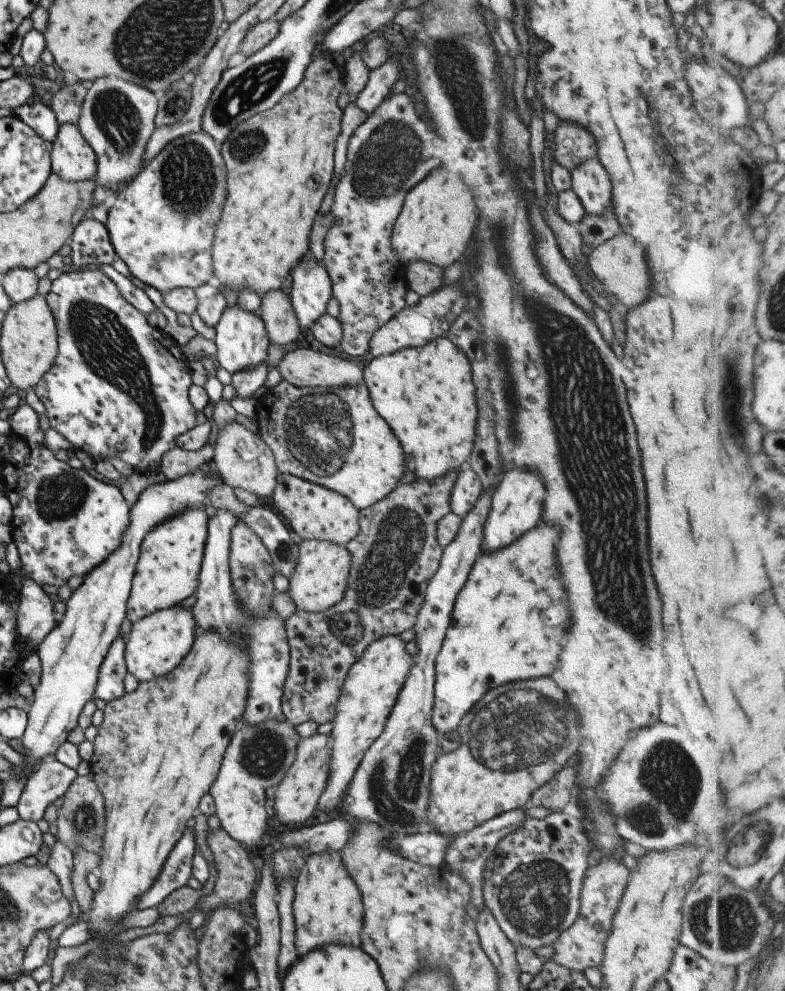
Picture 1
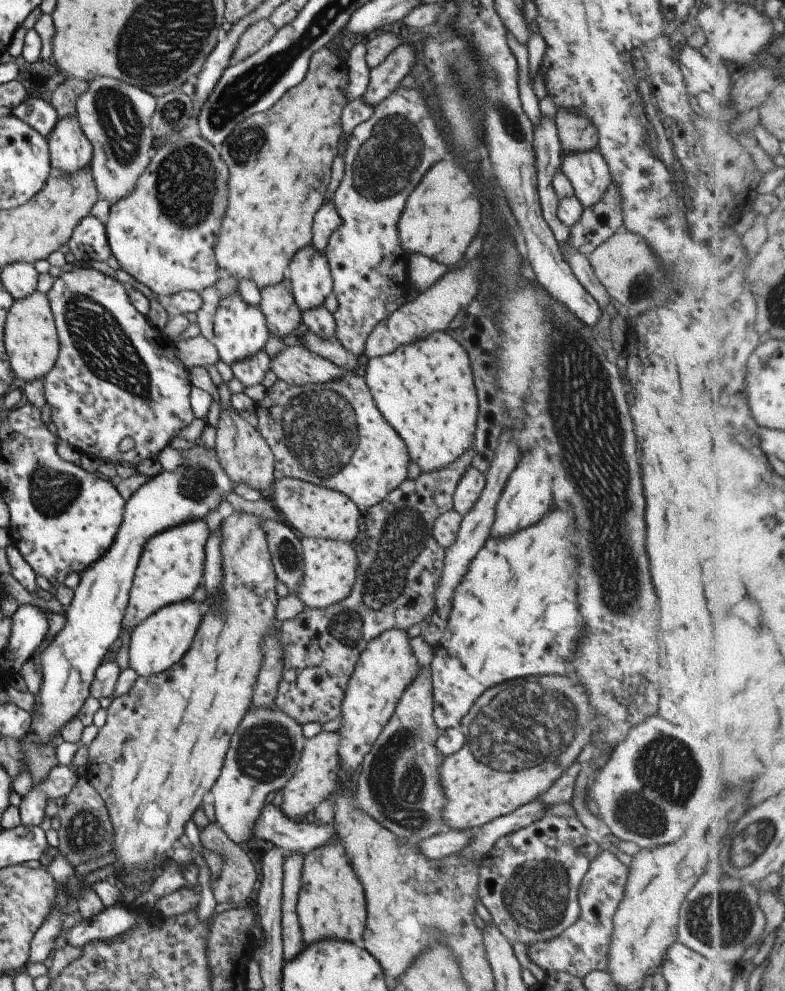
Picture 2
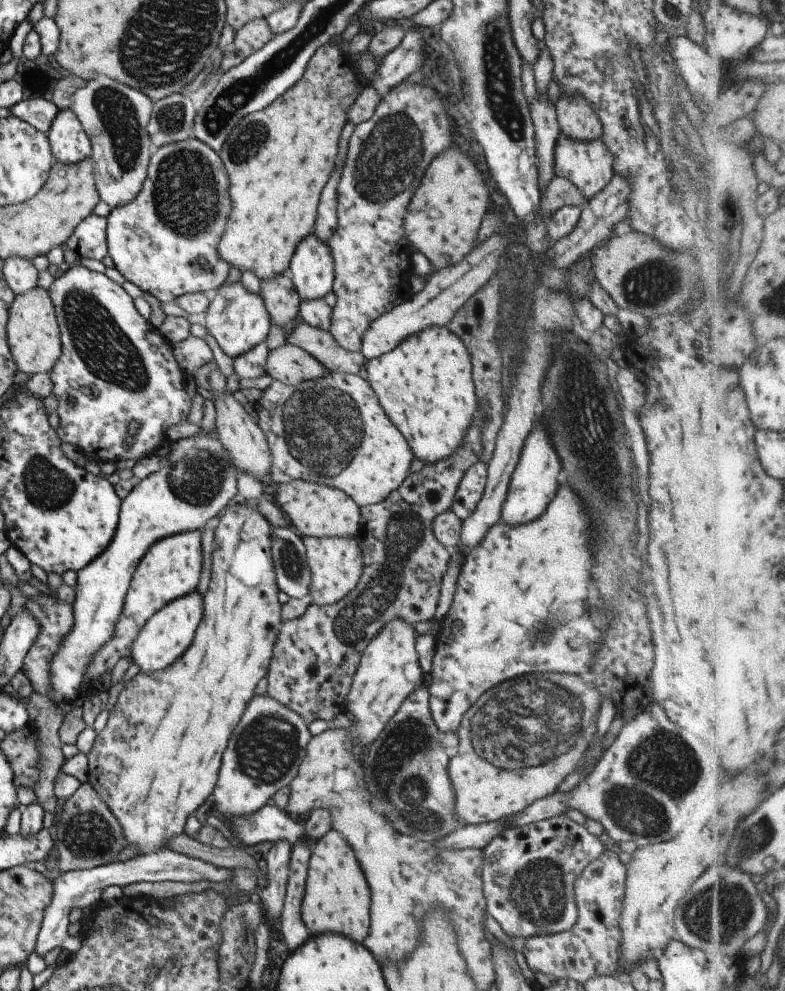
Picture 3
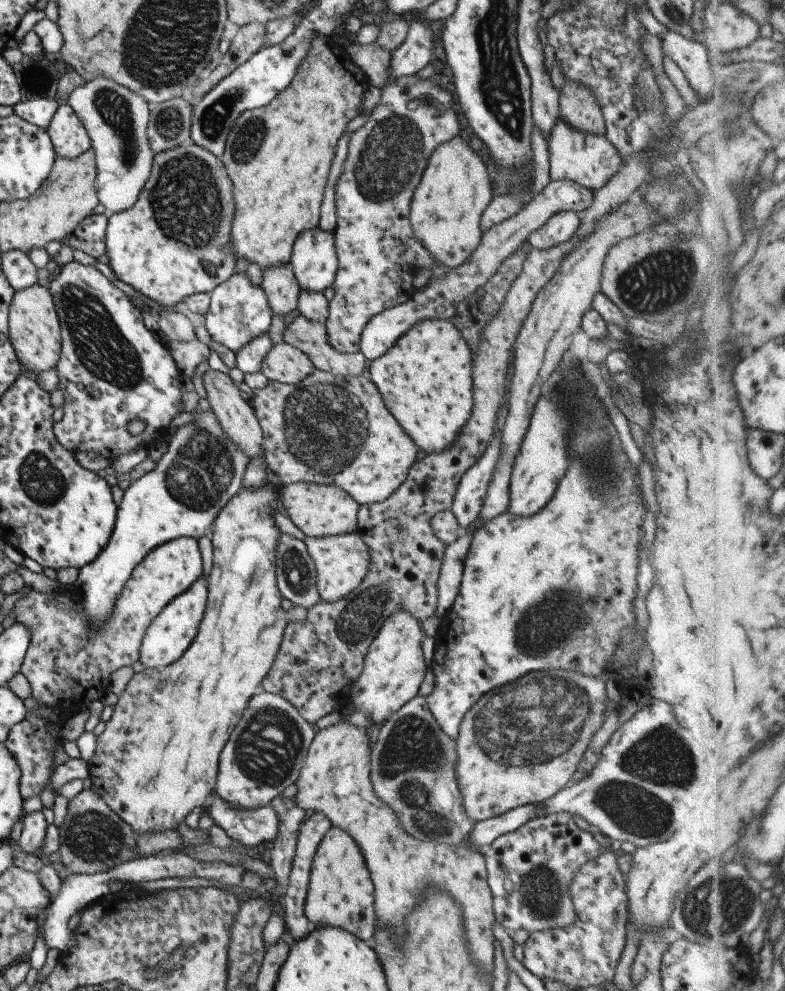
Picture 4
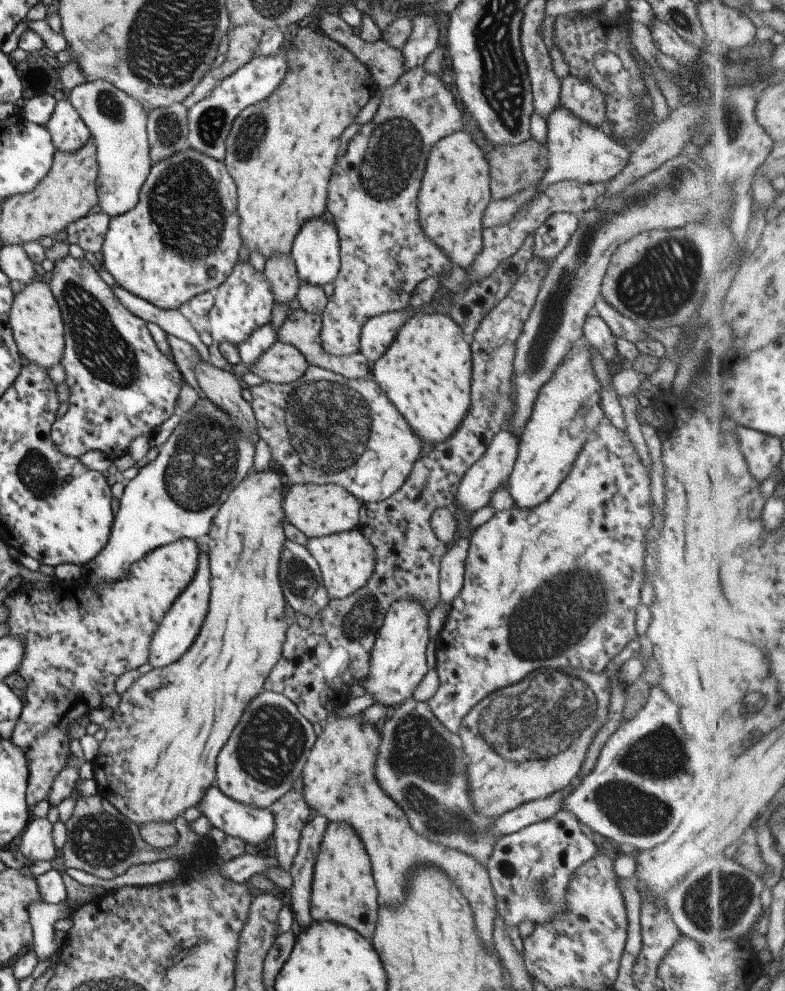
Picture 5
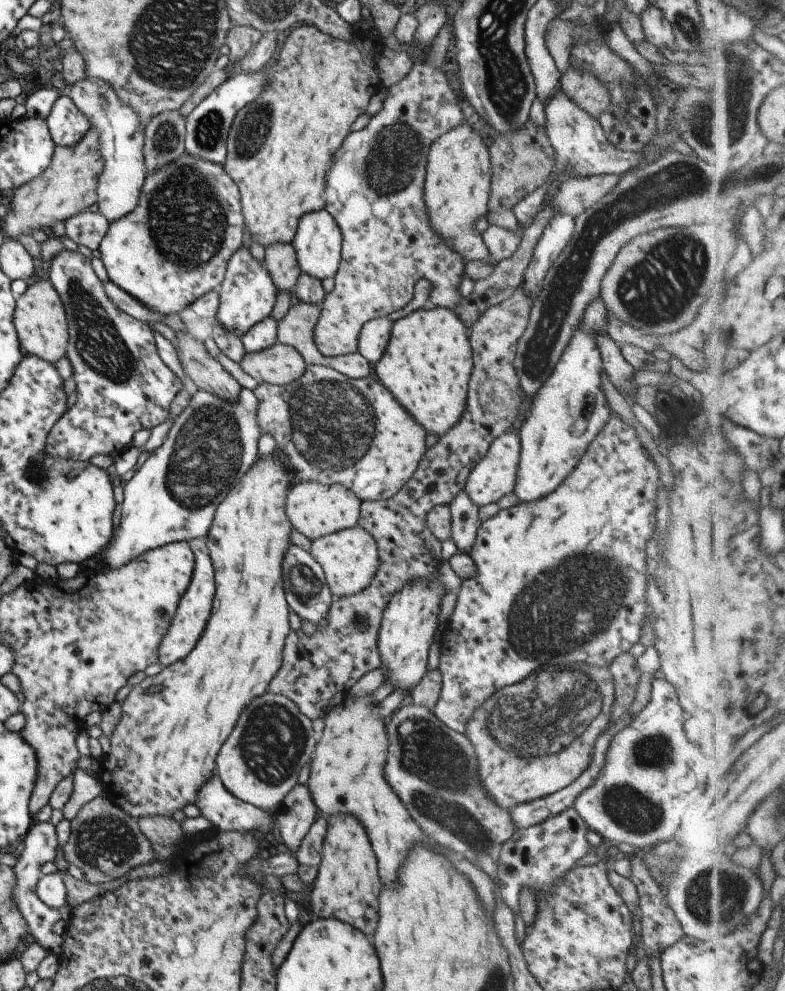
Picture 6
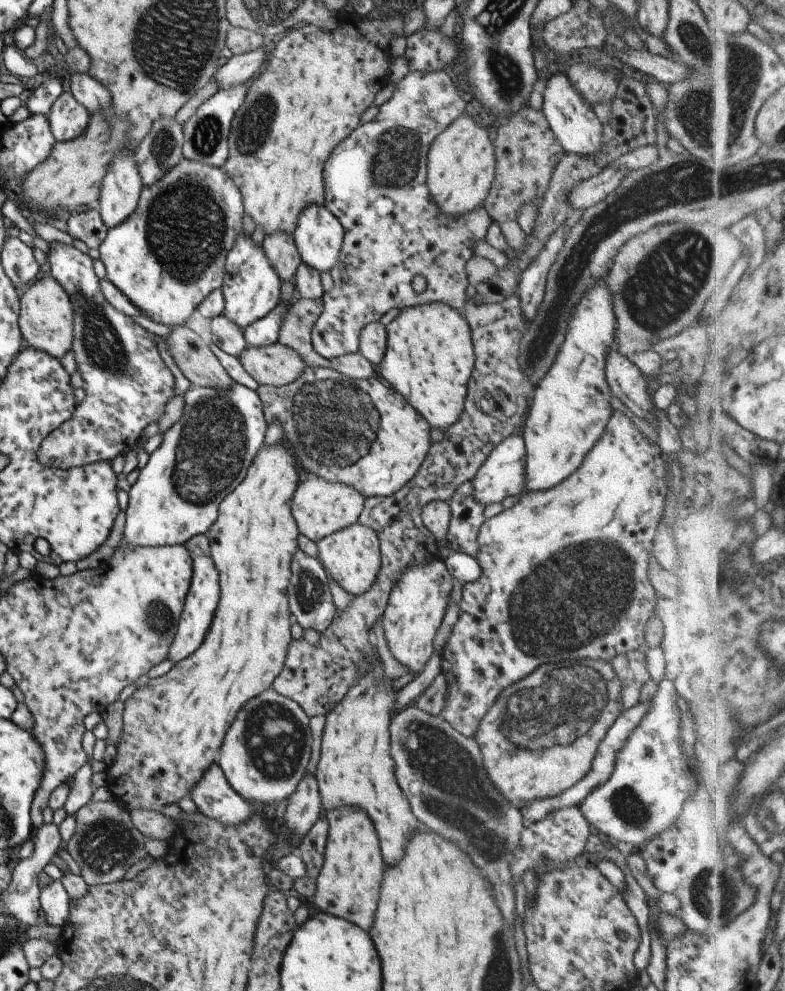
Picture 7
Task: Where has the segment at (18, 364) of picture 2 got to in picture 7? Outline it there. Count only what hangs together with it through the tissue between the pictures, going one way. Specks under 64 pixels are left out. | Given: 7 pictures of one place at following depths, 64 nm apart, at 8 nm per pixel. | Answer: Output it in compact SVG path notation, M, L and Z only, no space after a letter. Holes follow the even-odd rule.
M42 275L36 282L21 291L21 311L18 319L22 338L28 346L61 359L71 350L74 340L74 310L66 290L52 276Z

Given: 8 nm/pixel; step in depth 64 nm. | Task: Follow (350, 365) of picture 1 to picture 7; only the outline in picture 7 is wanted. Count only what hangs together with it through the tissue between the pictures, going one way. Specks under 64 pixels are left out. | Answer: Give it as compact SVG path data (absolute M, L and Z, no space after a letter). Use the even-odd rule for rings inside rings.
M279 340L268 346L247 346L239 360L259 385L276 388L294 382L306 367L300 354Z

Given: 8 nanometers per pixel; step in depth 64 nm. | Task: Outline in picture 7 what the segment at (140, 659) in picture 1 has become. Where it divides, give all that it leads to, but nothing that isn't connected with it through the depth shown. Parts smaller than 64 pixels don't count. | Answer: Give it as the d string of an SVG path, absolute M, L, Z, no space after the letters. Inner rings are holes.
M198 534L193 536L190 540L184 542L184 548L188 550L188 554L192 557L192 578L184 601L184 610L182 610L182 616L178 620L178 626L176 626L176 636L174 636L174 642L170 644L168 648L168 660L170 662L180 662L184 660L186 656L190 656L196 646L200 646L200 642L204 640L208 628L210 628L210 622L212 622L212 614L216 610L216 604L218 604L218 572L214 568L214 562L210 558L210 548L208 548L208 540L206 534Z

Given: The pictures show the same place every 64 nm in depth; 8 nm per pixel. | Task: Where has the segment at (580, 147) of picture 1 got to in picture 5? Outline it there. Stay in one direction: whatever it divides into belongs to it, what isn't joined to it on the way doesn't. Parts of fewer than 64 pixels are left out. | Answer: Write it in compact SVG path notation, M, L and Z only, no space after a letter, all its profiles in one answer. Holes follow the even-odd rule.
M572 74L566 75L561 80L559 104L562 104L562 108L566 108L568 112L572 112L576 118L596 128L601 128L606 118L604 94L592 82Z

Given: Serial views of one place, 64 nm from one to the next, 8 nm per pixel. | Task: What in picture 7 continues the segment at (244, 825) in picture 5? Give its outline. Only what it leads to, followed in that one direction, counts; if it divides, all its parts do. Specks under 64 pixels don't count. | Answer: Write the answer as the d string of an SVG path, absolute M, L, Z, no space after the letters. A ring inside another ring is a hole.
M216 761L212 762L212 766L208 766L208 770L195 788L192 788L188 797L204 816L214 818L224 826L238 826L242 822L248 822L256 814L248 801L228 784Z

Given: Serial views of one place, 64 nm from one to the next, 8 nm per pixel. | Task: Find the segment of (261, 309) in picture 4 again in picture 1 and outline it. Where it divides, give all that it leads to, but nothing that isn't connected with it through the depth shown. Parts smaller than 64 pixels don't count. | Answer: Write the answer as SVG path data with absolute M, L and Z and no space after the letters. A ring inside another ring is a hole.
M238 304L227 307L218 322L216 329L217 360L221 368L231 375L236 372L258 367L268 359L269 342L265 325L255 312L247 312L239 308Z

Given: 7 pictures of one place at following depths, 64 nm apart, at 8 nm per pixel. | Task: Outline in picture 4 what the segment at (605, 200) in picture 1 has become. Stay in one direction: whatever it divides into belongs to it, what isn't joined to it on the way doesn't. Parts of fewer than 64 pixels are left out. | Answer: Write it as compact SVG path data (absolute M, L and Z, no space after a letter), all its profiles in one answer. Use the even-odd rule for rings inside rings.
M560 116L552 128L552 134L548 138L550 180L568 179L578 182L590 193L600 190L627 161L620 156L615 146L605 134L586 134L572 126L568 126Z

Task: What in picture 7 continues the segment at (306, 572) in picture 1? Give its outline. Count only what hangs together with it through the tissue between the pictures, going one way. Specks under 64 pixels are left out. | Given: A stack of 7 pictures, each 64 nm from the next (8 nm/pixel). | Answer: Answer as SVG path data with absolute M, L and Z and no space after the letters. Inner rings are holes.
M358 522L326 536L317 542L317 546L318 558L326 568L327 576L330 576L340 588L344 588L353 596L362 596L372 588L382 566L380 536L376 534L376 530Z

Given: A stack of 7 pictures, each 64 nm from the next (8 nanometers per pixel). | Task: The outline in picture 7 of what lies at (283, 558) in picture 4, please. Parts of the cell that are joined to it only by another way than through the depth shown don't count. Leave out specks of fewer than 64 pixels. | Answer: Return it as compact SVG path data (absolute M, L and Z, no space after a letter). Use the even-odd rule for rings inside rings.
M298 548L298 552L294 552L292 562L290 562L290 584L288 587L288 600L290 600L290 610L293 614L292 618L296 619L298 626L302 630L314 630L318 634L324 634L326 628L332 624L335 617L336 605L328 584L327 573L323 565L312 558L306 556L302 550Z

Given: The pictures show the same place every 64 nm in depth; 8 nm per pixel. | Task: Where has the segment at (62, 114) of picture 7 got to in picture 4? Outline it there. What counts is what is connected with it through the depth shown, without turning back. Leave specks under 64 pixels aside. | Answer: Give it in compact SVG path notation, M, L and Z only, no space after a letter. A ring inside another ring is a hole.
M60 103L47 128L55 153L62 158L76 158L91 148L90 136L72 106Z

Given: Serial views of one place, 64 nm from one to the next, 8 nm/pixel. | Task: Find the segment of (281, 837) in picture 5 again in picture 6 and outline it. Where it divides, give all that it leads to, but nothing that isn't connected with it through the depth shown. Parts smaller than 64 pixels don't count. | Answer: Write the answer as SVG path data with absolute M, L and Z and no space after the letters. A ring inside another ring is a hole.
M298 783L282 800L276 822L284 846L295 854L308 830L316 822L318 806L312 798L310 786Z

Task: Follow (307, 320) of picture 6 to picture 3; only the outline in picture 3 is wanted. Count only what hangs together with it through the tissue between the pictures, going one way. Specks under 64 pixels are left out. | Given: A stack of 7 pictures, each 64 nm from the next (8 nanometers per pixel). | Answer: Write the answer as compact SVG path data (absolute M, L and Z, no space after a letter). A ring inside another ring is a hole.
M300 321L288 335L288 343L302 348L304 352L314 356L329 372L340 374L361 374L366 364L366 358L361 352L340 348L334 342L330 331L314 328Z

